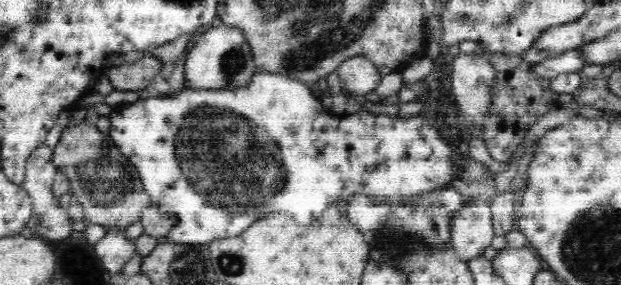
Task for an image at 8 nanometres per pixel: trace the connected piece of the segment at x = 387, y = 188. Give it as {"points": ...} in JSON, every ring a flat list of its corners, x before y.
{"points":[[255,72,251,76,251,80,240,87,235,85,234,87,224,88,198,88,185,85,183,89,179,89,172,95,140,98,134,103,124,104,112,109,109,114,111,119,109,135,112,141,139,173,143,188,151,199,151,205,175,222,171,232,168,232,169,243,208,245,217,239,237,237,242,235,243,231,247,231,247,228,255,220,263,218,267,212,291,212,293,216,295,216,295,212,303,212,303,224,307,226,307,224,319,220,319,216,323,214,323,210,327,206,334,207,337,198,351,198,355,194,365,194,376,203,385,200,387,202,403,202,407,199,417,199,419,195,435,191,435,188,447,188,445,186,445,184,449,184,447,174,449,174,449,178,455,174,455,166,451,166,451,160,457,158,459,154,453,150,453,146,447,148,447,144,443,142,443,138,439,134,435,120,417,114,403,122,403,120,397,118,397,115,390,115,390,113,369,114,365,110,355,112,355,114,345,116,345,118,333,116,321,106,321,102,311,94,311,91,297,77,289,77,277,72]]}

